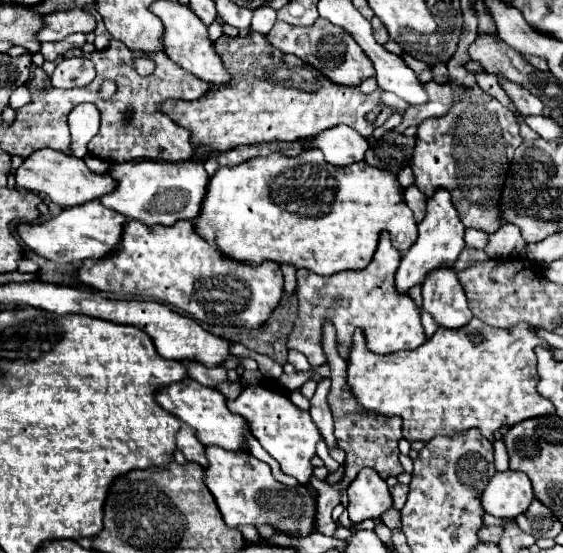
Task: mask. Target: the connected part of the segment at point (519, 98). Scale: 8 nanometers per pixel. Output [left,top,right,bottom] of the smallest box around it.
[496,76,544,114]

